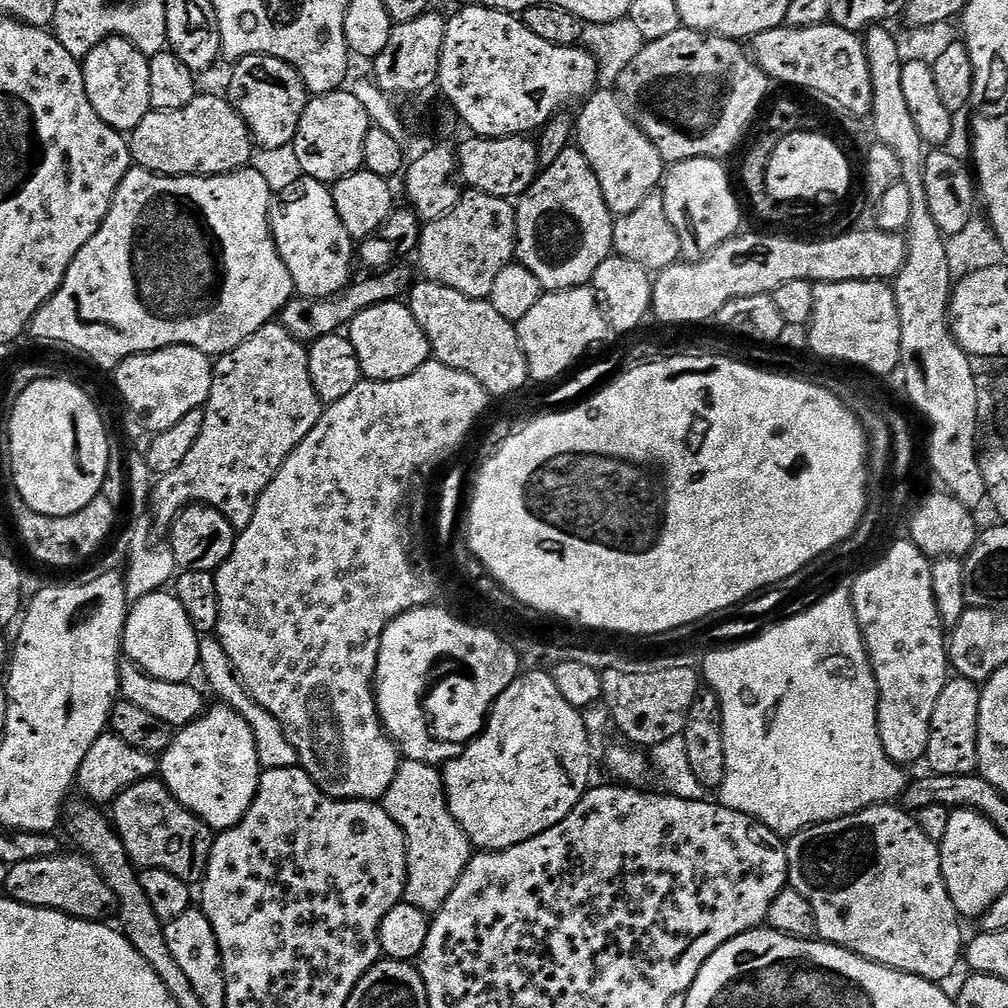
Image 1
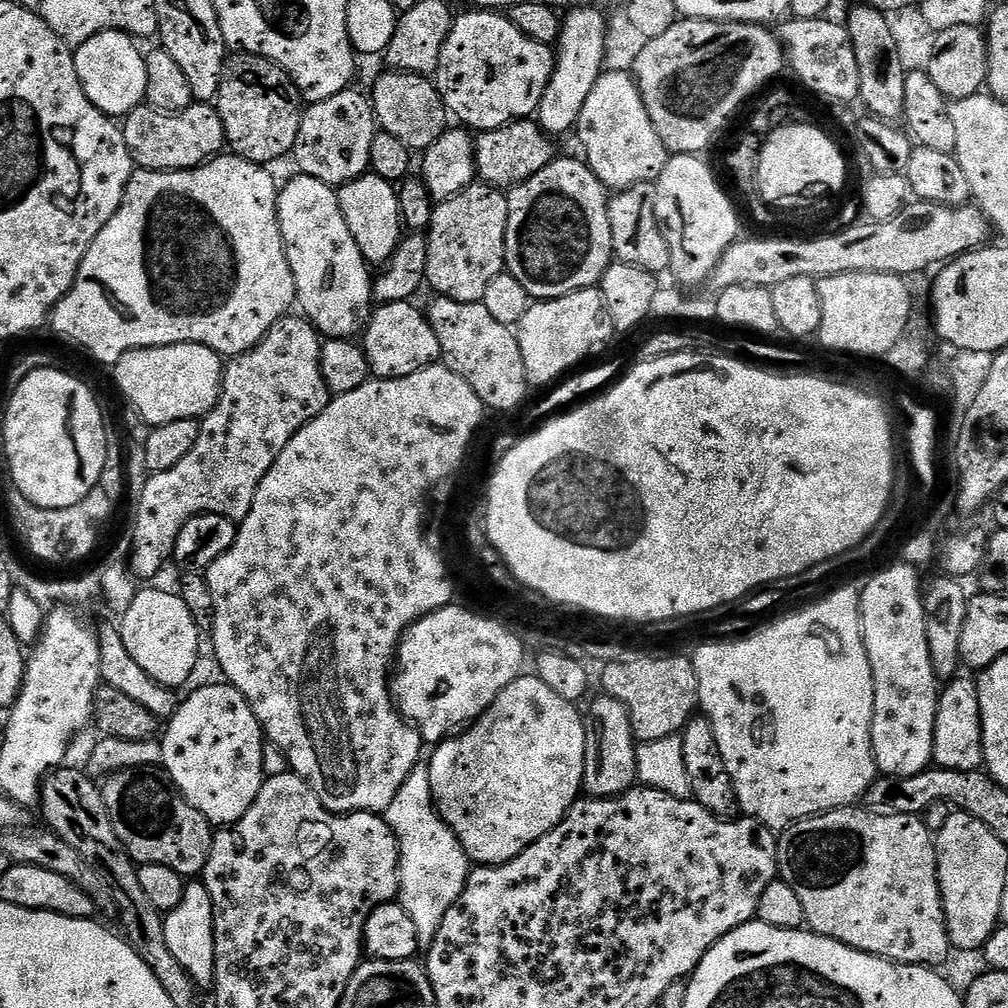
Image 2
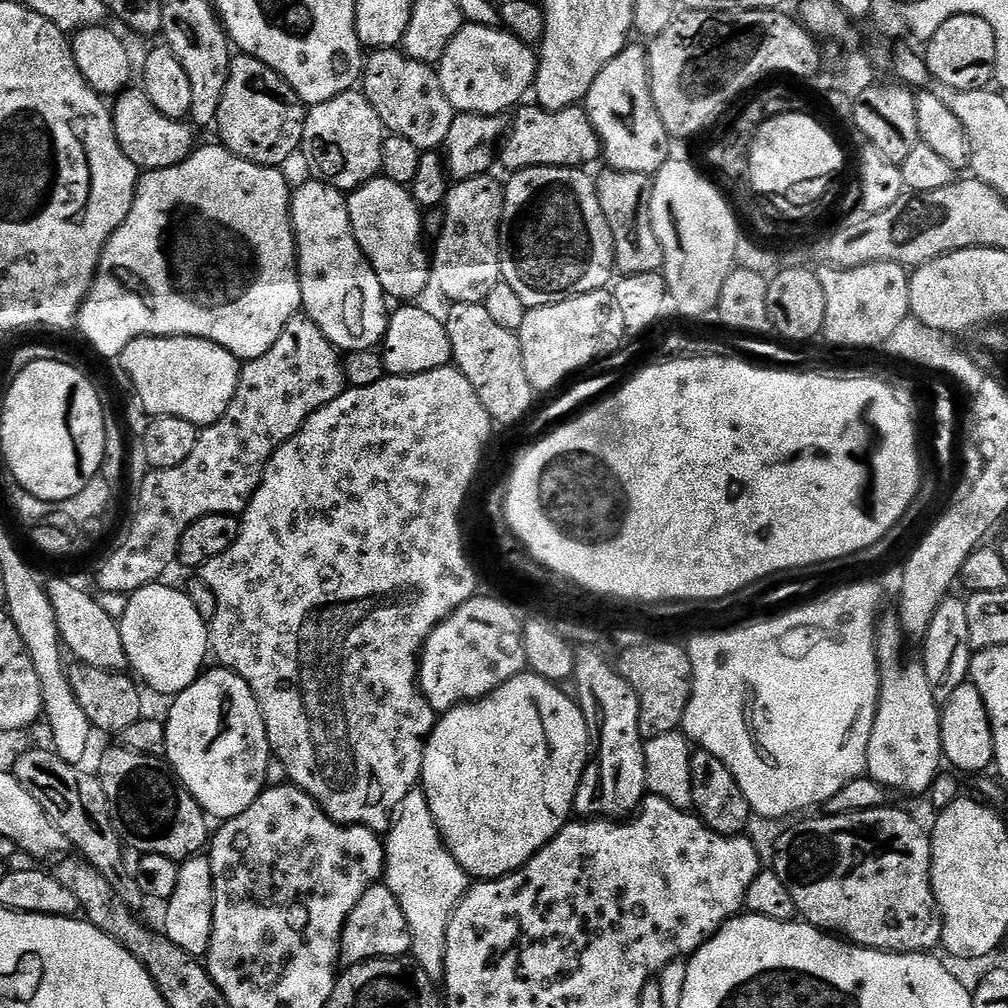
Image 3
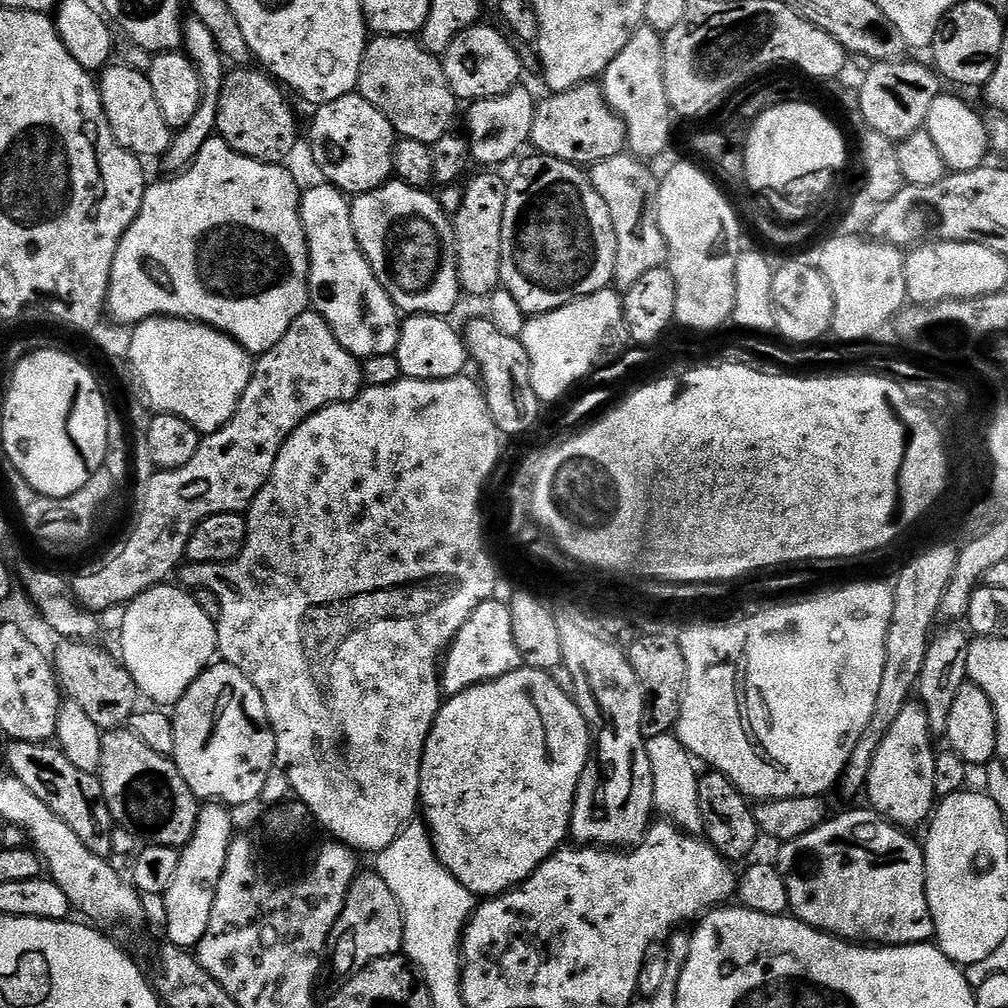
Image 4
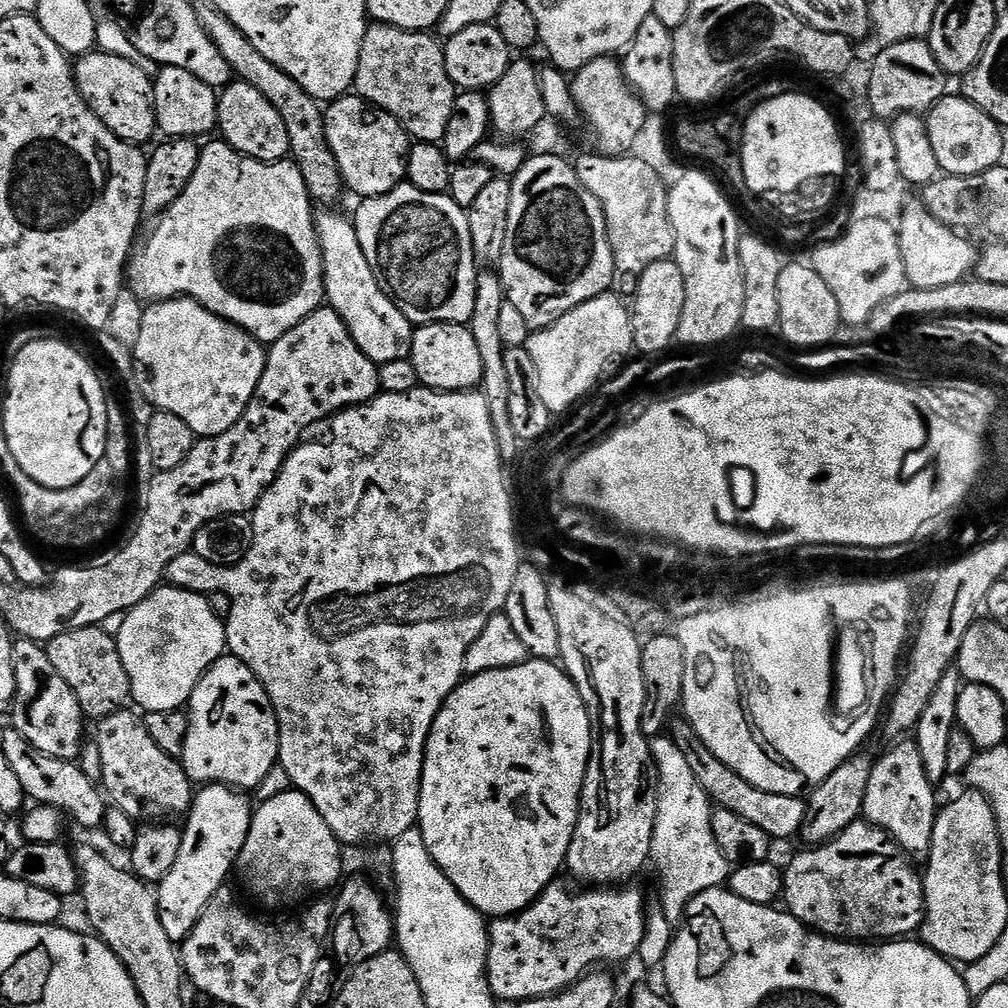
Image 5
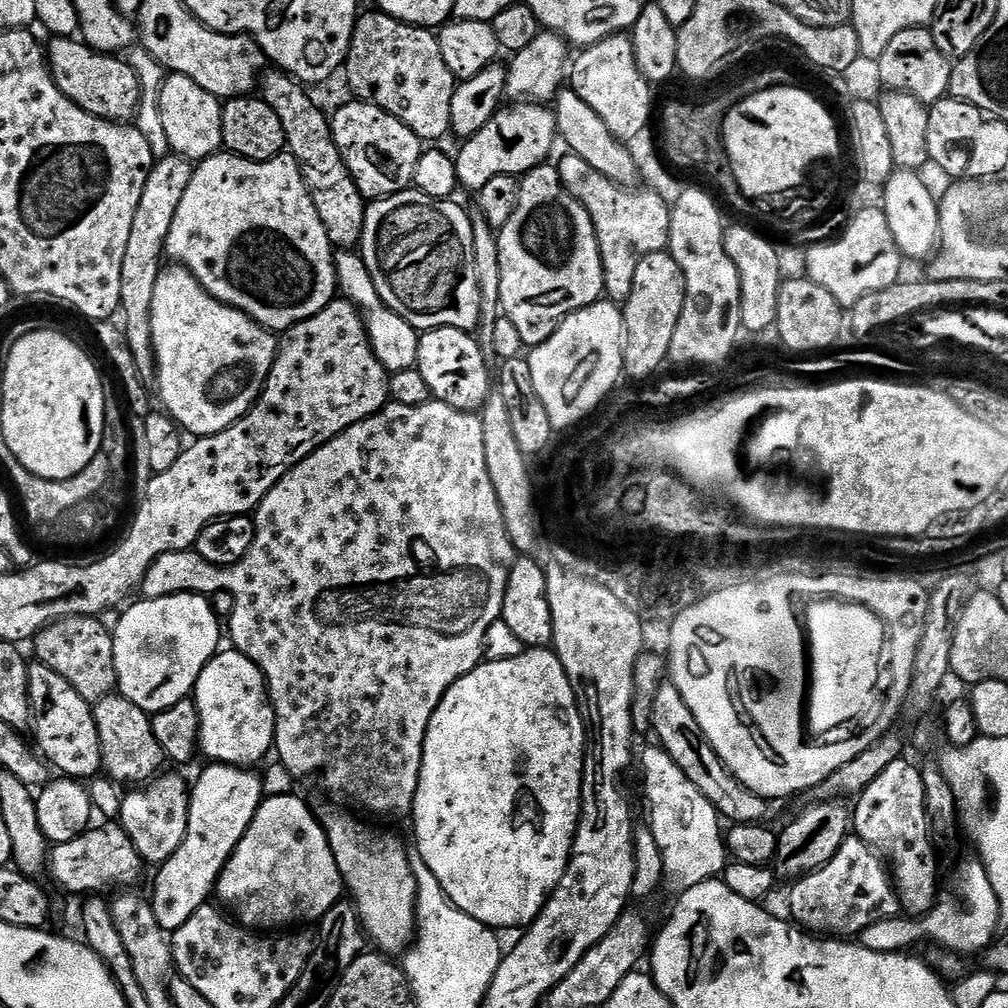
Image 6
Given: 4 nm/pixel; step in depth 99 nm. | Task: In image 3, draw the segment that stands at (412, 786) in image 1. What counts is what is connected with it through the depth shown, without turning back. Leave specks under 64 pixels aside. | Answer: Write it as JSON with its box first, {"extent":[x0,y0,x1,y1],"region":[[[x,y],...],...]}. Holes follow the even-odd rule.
{"extent":[383,787,470,982],"region":[[[423,787],[413,788],[406,798],[402,798],[386,833],[383,883],[388,885],[390,894],[398,898],[402,914],[406,914],[412,939],[411,959],[422,966],[434,982],[443,981],[446,930],[461,898],[468,893],[470,877],[458,862],[454,862],[450,850],[444,845],[434,814],[430,814],[430,802],[426,802]]]}

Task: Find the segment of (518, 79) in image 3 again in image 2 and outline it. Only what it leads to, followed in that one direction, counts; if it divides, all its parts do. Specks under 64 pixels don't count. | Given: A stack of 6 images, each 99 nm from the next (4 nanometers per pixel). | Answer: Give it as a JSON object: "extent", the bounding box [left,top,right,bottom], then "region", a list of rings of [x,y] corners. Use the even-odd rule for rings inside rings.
{"extent":[434,10,556,133],"region":[[[475,10],[476,12],[464,12],[455,17],[452,21],[452,29],[446,38],[446,42],[442,46],[442,54],[438,58],[438,66],[434,73],[434,83],[440,96],[444,100],[444,104],[448,107],[449,113],[453,117],[456,116],[461,125],[465,129],[475,130],[477,133],[489,132],[495,128],[501,128],[507,124],[513,124],[515,120],[527,120],[535,117],[540,110],[540,103],[546,94],[546,86],[550,82],[552,72],[556,68],[556,53],[549,45],[542,42],[534,42],[534,38],[526,38],[526,34],[522,34],[522,30],[518,30],[518,26],[514,26],[514,22],[508,20],[507,15],[501,14],[496,10]]]}

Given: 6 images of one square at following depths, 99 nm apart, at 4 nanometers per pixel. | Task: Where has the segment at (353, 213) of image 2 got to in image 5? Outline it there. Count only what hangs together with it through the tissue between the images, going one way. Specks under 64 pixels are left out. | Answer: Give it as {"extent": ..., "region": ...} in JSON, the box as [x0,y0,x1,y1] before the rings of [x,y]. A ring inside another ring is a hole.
{"extent":[354,182,478,326],"region":[[[407,182],[400,184],[393,192],[387,192],[381,196],[370,196],[359,201],[360,209],[354,215],[358,242],[362,246],[362,254],[366,254],[366,262],[370,262],[370,270],[374,270],[374,278],[378,278],[378,286],[406,314],[406,318],[413,326],[422,324],[462,324],[467,325],[474,314],[474,294],[476,293],[476,277],[478,275],[478,265],[474,258],[474,248],[470,238],[470,222],[465,209],[454,202],[451,195],[439,192],[438,194],[426,194],[426,190],[418,190],[413,184]]]}

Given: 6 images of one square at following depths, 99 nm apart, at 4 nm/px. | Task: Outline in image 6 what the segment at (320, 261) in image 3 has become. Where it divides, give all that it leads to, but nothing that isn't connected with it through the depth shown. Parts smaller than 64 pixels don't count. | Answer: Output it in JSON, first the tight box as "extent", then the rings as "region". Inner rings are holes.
{"extent":[335,250,421,373],"region":[[[340,250],[335,253],[336,258],[336,283],[343,299],[360,309],[364,324],[368,328],[368,340],[372,344],[378,362],[387,372],[394,373],[398,370],[410,370],[416,367],[418,346],[421,333],[406,318],[402,318],[394,310],[390,310],[382,302],[378,290],[374,286],[374,278],[370,278],[370,270],[366,270],[364,257],[356,250]]]}

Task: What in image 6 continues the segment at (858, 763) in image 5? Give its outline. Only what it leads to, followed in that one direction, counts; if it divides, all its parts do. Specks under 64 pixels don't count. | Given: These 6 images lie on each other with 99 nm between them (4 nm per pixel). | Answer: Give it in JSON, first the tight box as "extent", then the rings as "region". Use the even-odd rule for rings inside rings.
{"extent":[774,800,852,882],"region":[[[822,800],[809,803],[809,808],[801,816],[796,816],[778,836],[778,850],[774,861],[777,877],[795,882],[801,876],[808,876],[814,870],[826,866],[850,835],[852,812],[844,800]]]}

